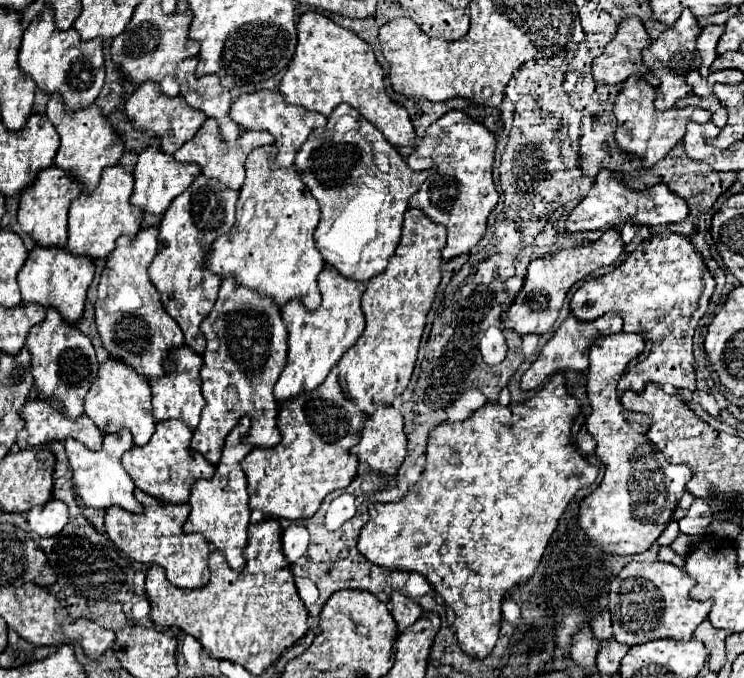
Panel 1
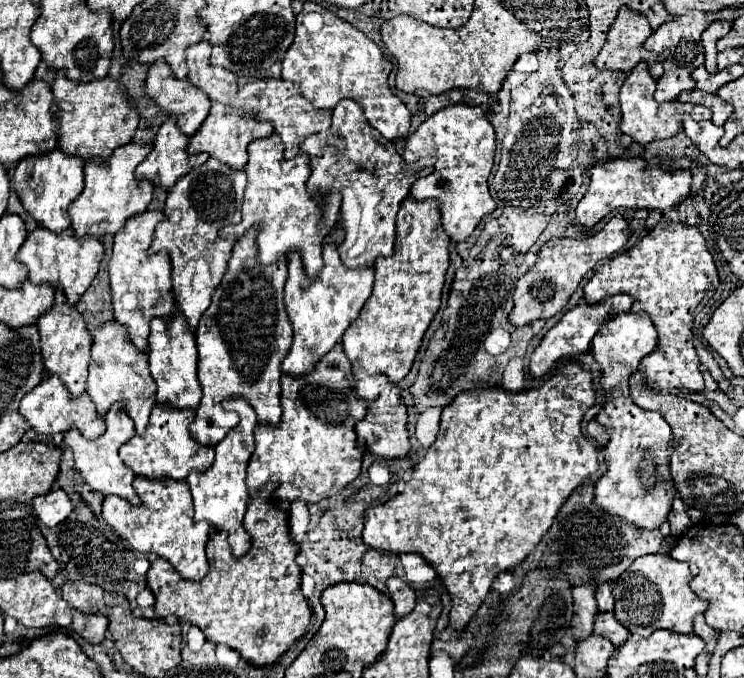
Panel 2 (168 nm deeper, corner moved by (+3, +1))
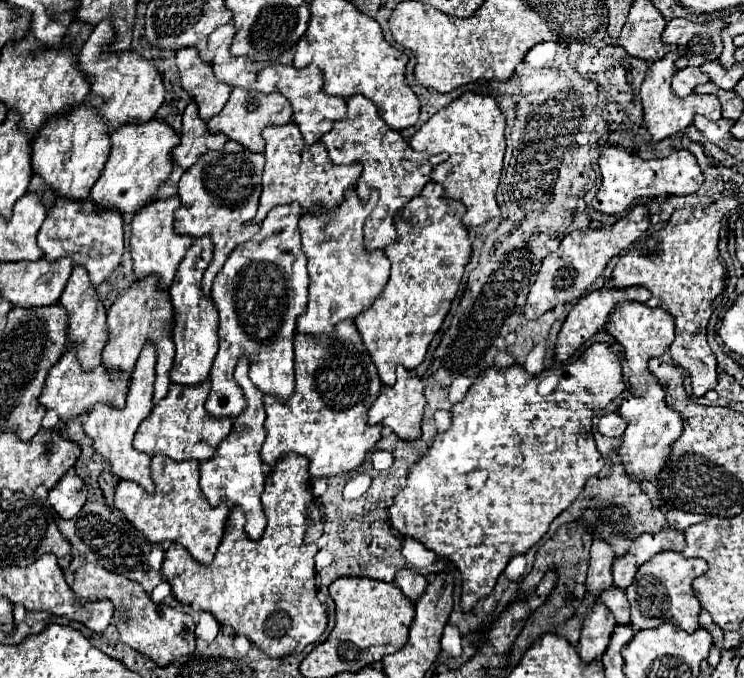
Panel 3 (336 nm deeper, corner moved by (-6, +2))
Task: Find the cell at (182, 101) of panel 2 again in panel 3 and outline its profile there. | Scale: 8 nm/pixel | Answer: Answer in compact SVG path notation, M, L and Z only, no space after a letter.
M181 48L177 52L177 66L181 68L181 86L197 102L199 116L207 122L219 114L231 96L231 88L213 76L211 64L203 62L195 48Z

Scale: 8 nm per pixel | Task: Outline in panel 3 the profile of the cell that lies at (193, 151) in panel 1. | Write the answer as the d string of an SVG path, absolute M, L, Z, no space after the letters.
M233 88L229 102L225 104L225 108L213 116L207 126L213 134L225 134L227 138L243 144L245 148L253 150L253 152L263 152L265 150L265 140L261 138L261 130L269 124L285 124L291 120L293 110L289 108L289 102L285 100L285 96L281 96L279 92L271 92L271 94L263 94L257 90L249 90L249 88Z

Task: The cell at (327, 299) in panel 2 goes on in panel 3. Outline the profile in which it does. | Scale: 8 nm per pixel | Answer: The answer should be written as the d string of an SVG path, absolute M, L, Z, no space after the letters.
M349 188L349 192L345 192L345 200L341 202L341 208L337 208L333 216L301 216L299 230L303 238L303 252L307 254L309 260L307 268L309 268L311 282L309 282L307 310L297 320L297 332L311 334L311 336L331 334L337 322L345 318L355 318L385 288L389 280L389 268L391 268L389 258L383 252L365 252L365 244L363 244L363 222L369 216L369 212L371 208L361 204L355 188Z

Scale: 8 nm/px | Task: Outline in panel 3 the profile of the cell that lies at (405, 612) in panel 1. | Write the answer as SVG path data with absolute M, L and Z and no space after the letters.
M403 568L395 574L395 584L401 588L401 592L411 600L415 602L423 590L427 588L427 580L423 574L419 574L419 570L415 568Z

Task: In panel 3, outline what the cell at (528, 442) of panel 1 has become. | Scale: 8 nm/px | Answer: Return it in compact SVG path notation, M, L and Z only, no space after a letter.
M595 342L575 362L565 364L563 368L544 370L535 376L529 376L521 364L513 364L505 370L489 368L489 370L485 370L485 374L481 374L479 378L473 380L465 398L451 406L451 414L453 414L451 428L437 434L433 444L429 446L427 454L413 466L413 470L407 476L407 486L395 496L395 502L389 508L389 520L399 530L401 536L411 536L411 538L419 540L427 550L433 550L441 558L449 558L459 568L459 572L463 576L463 598L461 598L463 612L469 612L479 598L491 594L491 590L497 582L497 576L505 570L507 562L515 554L527 552L531 546L535 546L541 540L541 536L549 530L549 524L579 496L587 478L595 476L603 468L603 456L599 454L599 450L595 446L591 422L593 422L595 412L603 410L623 390L625 390L625 382L623 382L623 372L621 372L621 362L619 362L617 352L613 352L611 346L605 342Z

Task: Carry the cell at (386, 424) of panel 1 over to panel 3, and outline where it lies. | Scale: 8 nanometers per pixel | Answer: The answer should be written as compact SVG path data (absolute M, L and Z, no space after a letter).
M397 366L397 382L395 386L383 386L379 398L373 402L369 410L369 424L381 424L391 428L399 438L403 440L417 440L421 436L421 420L423 420L423 408L425 408L425 396L423 396L425 384L407 368Z

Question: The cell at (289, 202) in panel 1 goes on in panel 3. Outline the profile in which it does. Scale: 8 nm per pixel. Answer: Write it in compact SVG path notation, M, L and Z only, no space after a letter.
M287 122L283 126L267 126L263 128L263 138L267 142L265 146L265 172L263 172L263 192L259 200L259 212L251 220L253 224L261 224L267 212L277 204L291 204L299 202L303 212L315 212L321 210L333 210L341 204L343 194L349 186L357 184L357 178L361 176L361 164L349 164L349 166L335 166L329 156L323 142L317 142L313 146L305 146L303 136L297 128L297 124Z

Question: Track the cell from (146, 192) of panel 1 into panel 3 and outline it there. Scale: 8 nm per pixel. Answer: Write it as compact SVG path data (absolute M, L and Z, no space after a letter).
M195 102L185 108L183 128L181 128L181 144L173 150L173 160L183 170L191 168L205 152L219 150L227 142L227 136L211 136L205 120L199 118Z

